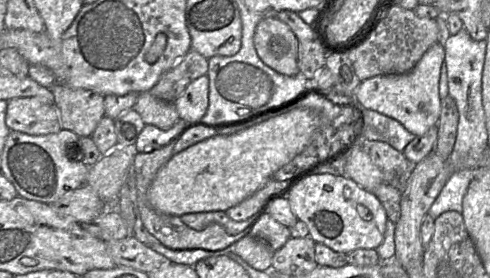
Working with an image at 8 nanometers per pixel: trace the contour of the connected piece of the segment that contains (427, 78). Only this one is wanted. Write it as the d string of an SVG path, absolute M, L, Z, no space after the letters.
M437 42L408 73L379 75L361 81L352 96L365 108L397 120L413 135L424 135L439 122L441 111L439 79L444 57L444 46Z

